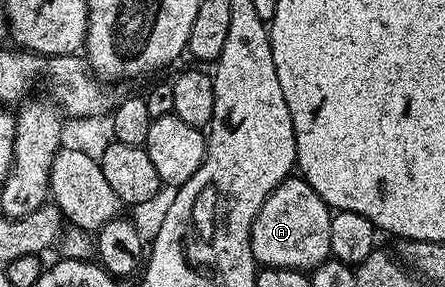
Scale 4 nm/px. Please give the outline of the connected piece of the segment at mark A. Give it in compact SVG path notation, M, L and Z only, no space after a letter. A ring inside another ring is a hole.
M291 175L279 183L276 191L264 199L264 207L252 223L252 255L259 266L268 269L301 269L313 271L317 265L331 260L332 223L330 206L312 191L301 176Z

